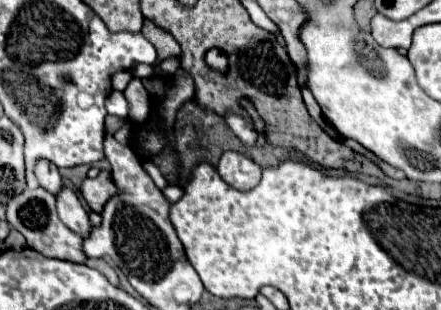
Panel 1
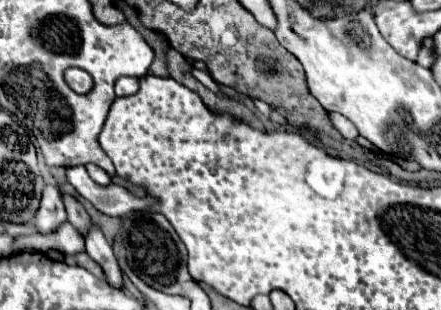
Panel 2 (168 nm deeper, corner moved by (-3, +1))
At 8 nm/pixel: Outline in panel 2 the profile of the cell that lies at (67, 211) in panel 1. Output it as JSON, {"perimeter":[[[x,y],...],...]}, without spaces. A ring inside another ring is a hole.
{"perimeter":[[[90,222],[90,228],[86,232],[86,252],[90,254],[92,260],[96,260],[102,266],[102,270],[106,272],[106,282],[122,288],[122,272],[112,252],[112,246],[108,244],[102,230],[94,222]]]}

